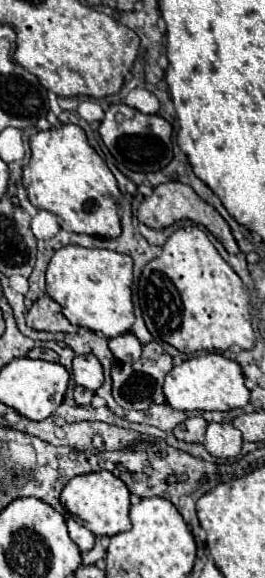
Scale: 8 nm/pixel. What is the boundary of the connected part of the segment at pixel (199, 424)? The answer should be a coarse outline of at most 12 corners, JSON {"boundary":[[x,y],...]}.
{"boundary":[[193,416],[173,430],[177,440],[203,444],[205,418]]}

